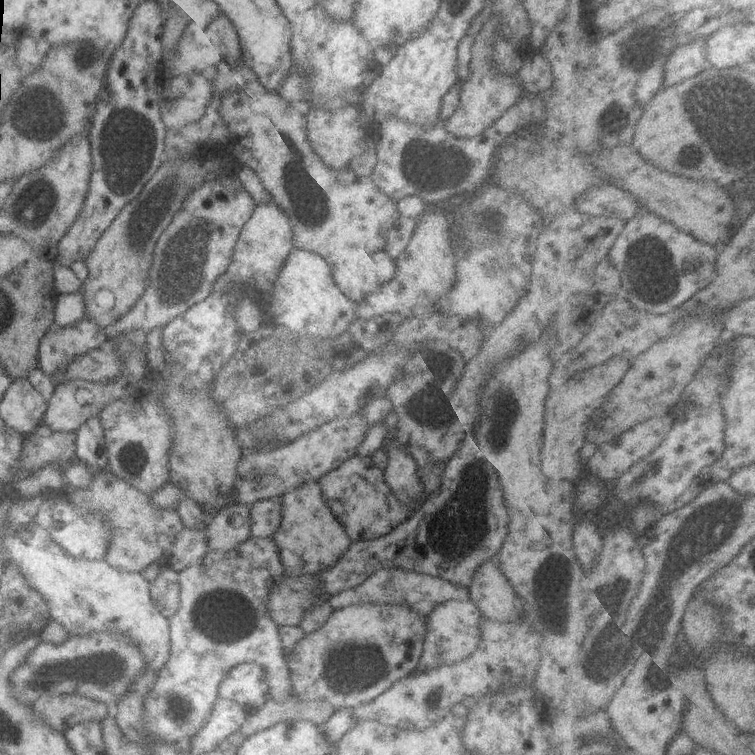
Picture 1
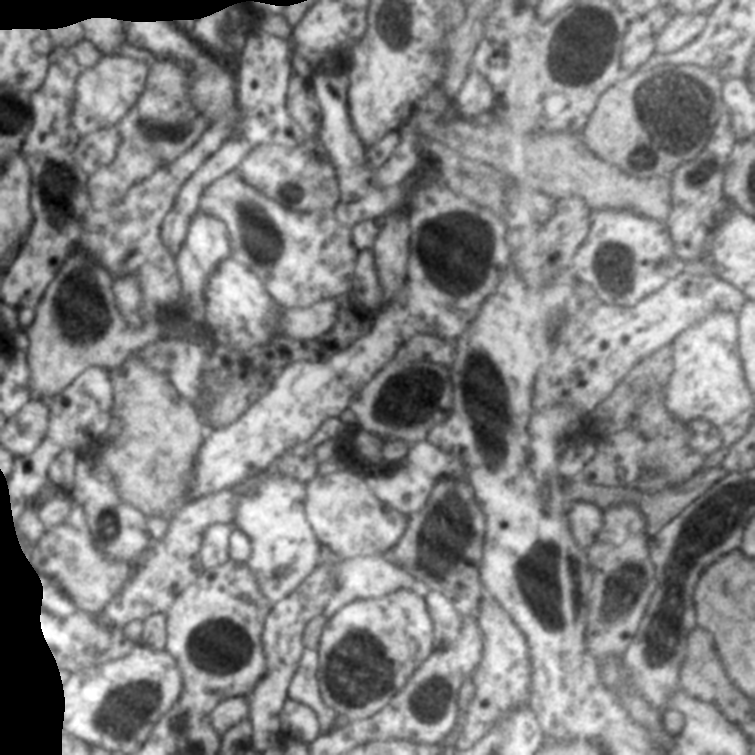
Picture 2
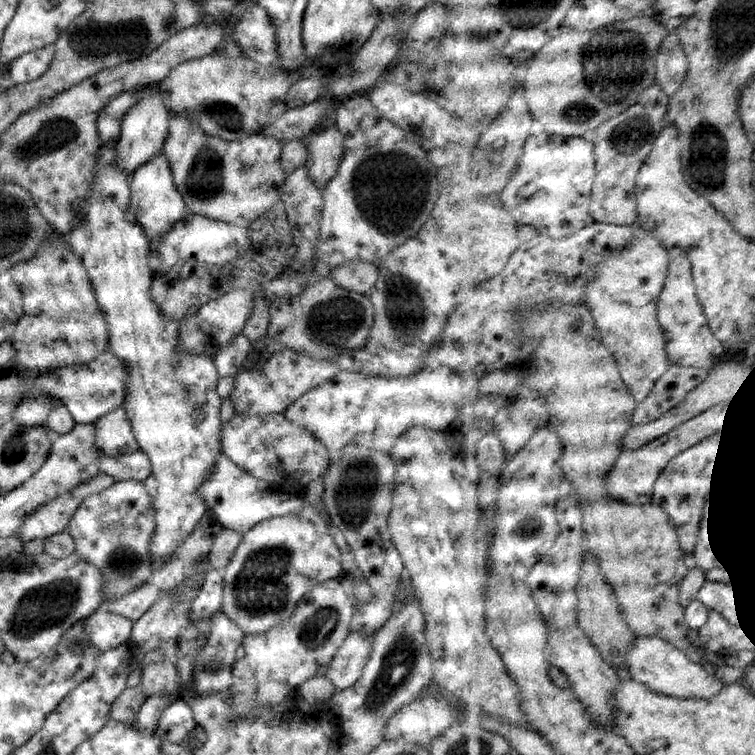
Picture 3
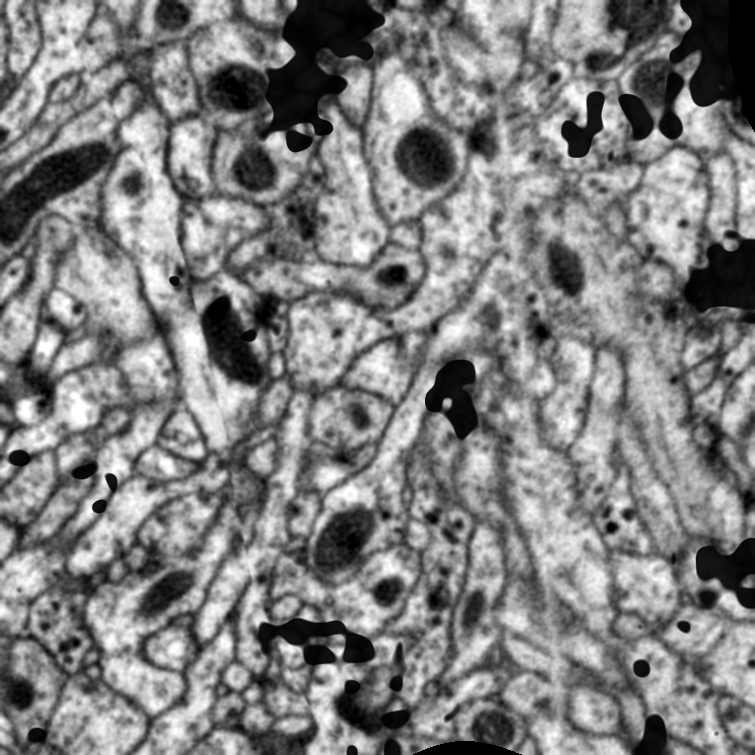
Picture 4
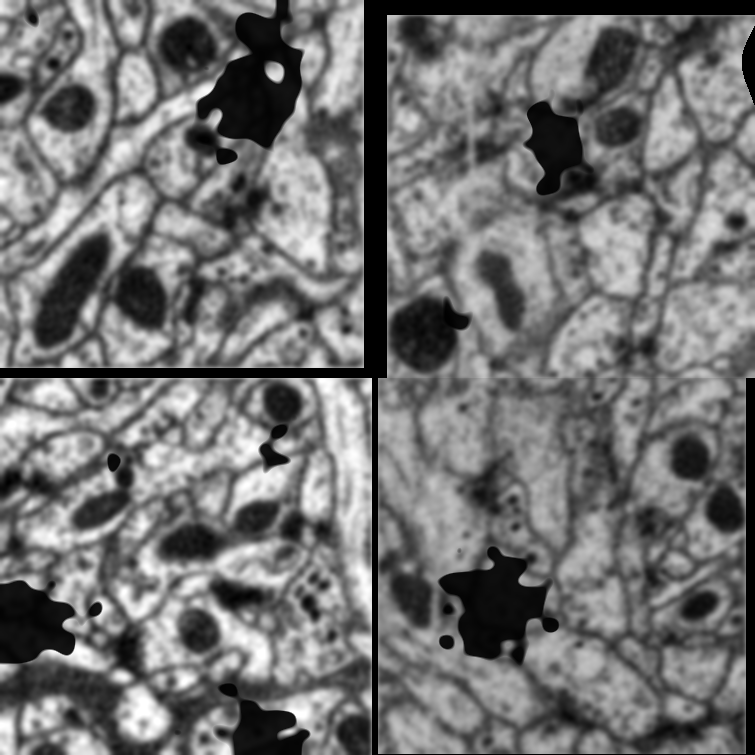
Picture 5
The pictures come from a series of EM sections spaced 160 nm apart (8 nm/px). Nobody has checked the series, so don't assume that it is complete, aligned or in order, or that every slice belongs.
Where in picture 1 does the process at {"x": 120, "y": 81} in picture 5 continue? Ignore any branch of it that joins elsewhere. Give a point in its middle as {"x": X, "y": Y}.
{"x": 304, "y": 299}

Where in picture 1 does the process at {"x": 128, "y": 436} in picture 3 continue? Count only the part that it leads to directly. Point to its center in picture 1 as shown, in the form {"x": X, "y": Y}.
{"x": 229, "y": 528}

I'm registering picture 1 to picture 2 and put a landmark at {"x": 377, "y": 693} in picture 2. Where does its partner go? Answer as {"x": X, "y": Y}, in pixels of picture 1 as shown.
{"x": 374, "y": 683}

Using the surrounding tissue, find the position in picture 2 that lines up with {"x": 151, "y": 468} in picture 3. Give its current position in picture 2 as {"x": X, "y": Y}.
{"x": 241, "y": 551}

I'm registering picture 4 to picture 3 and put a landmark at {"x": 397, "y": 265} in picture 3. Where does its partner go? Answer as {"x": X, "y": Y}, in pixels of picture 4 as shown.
{"x": 442, "y": 225}

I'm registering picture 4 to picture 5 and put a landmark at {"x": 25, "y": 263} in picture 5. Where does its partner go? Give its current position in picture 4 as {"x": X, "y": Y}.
{"x": 111, "y": 342}

